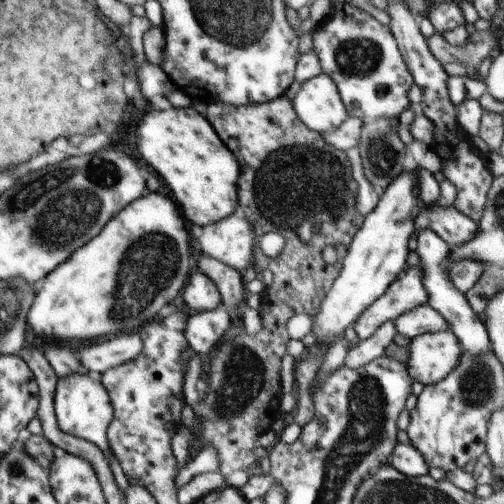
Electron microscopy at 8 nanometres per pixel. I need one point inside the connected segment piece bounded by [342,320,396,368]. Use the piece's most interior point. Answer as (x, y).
(375, 346)

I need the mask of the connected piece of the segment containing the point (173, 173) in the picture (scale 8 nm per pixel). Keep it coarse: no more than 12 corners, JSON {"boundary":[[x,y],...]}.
{"boundary":[[193,106],[147,109],[136,148],[203,227],[238,210],[242,165]]}

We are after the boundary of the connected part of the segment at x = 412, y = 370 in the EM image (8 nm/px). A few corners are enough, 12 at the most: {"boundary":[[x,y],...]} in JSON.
{"boundary":[[448,330],[410,339],[412,382],[436,384],[462,356]]}

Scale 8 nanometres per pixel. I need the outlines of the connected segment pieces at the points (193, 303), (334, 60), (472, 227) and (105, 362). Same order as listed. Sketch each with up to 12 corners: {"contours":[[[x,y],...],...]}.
{"contours":[[[192,273],[182,292],[187,310],[214,310],[221,292],[211,277]],[[351,1],[311,33],[349,117],[394,120],[415,83],[392,31]],[[443,201],[414,220],[411,251],[418,232],[434,230],[451,248],[474,238],[478,224]],[[122,334],[78,351],[85,371],[102,374],[138,358],[143,338]]]}

